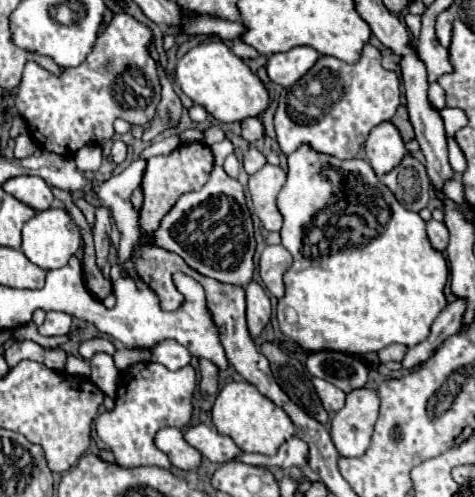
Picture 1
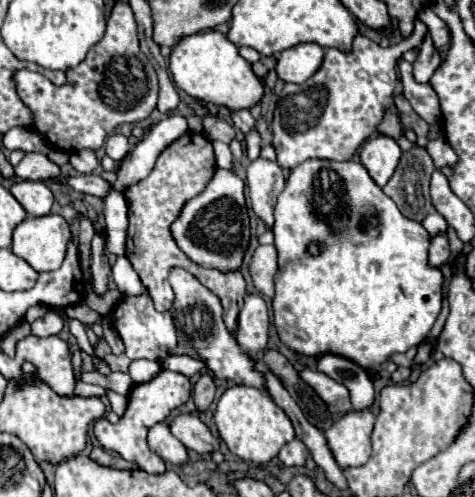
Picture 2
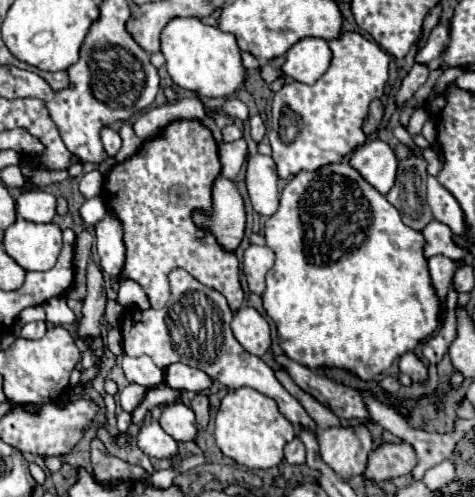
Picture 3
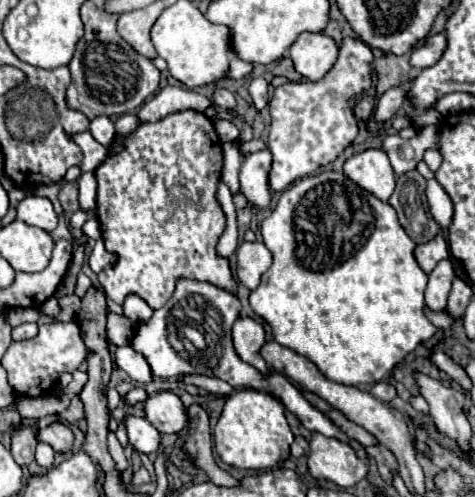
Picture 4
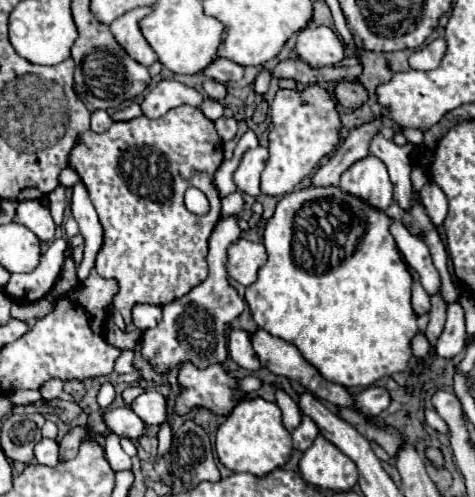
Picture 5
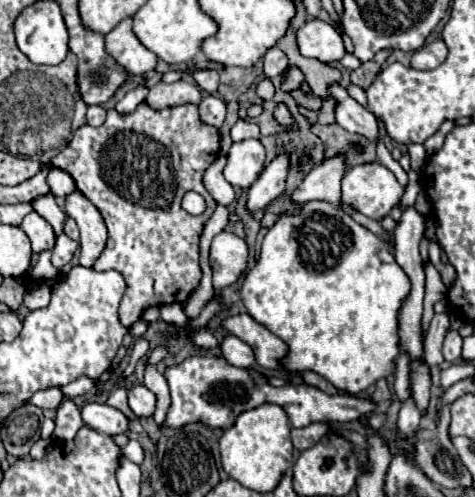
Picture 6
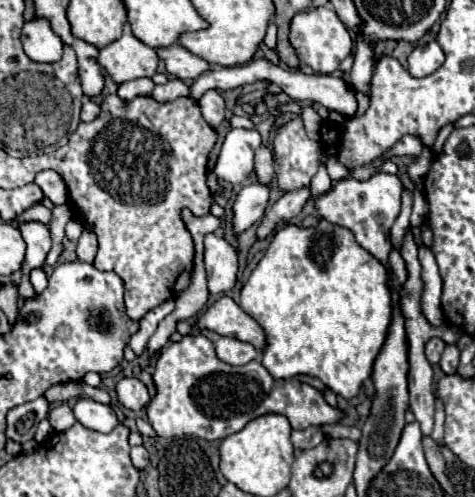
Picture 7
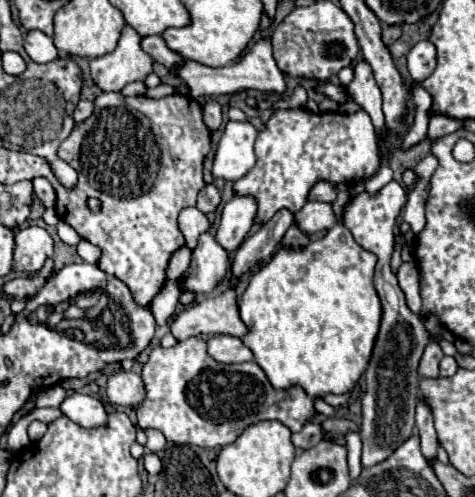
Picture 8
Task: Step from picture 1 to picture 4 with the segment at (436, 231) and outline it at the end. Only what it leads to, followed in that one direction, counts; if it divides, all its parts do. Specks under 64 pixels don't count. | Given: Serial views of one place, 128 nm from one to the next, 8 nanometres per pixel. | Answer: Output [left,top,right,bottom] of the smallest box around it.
[426,258,456,310]

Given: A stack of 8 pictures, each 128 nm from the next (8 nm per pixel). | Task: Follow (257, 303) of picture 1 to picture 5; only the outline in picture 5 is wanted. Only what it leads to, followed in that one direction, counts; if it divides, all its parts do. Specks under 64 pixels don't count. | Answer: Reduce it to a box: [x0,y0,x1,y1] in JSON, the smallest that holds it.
[228,328,302,432]

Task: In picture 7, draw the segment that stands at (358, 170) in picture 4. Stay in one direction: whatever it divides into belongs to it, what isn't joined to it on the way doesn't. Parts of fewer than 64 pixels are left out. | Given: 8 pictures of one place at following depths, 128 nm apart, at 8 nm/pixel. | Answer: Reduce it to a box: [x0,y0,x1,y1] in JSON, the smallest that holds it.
[316,172,402,264]

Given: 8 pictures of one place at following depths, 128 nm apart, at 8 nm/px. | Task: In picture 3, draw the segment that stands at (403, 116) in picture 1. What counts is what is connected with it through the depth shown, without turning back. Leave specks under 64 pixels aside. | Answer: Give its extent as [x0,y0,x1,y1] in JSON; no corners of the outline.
[362,100,384,134]

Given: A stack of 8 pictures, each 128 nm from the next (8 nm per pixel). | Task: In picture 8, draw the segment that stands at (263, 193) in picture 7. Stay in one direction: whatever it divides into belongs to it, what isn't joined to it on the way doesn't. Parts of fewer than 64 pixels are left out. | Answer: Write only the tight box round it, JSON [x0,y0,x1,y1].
[216,196,256,252]

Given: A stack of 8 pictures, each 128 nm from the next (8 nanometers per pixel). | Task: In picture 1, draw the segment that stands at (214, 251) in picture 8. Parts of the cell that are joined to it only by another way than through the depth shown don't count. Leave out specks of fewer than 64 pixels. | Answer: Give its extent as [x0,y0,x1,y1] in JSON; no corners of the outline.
[260,246,292,300]

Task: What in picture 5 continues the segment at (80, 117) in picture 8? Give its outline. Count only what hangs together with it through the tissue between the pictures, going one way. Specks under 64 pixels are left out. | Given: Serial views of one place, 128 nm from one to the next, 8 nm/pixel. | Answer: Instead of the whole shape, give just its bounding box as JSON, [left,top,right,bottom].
[92,110,112,132]

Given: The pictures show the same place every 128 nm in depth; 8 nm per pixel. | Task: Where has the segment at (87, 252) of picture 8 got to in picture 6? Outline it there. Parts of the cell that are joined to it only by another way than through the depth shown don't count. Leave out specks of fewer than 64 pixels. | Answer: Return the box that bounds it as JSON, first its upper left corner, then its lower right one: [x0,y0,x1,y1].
[66,192,106,268]

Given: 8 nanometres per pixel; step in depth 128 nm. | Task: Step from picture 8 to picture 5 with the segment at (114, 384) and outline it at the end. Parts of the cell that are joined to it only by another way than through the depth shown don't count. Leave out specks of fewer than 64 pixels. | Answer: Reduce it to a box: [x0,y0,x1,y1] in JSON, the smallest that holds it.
[132,390,168,426]

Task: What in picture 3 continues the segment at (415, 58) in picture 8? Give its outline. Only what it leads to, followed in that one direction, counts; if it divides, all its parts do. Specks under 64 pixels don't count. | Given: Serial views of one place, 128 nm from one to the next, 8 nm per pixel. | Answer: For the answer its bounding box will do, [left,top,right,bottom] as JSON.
[416,24,450,64]

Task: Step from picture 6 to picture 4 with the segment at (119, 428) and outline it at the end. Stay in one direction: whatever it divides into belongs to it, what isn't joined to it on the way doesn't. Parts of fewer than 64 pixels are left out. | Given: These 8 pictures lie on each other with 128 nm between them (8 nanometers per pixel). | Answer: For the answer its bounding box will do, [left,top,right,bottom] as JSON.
[126,418,160,454]

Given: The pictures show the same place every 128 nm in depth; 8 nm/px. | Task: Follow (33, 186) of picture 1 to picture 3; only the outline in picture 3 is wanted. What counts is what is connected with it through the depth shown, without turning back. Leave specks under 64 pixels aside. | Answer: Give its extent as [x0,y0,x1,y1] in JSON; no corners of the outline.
[16,188,56,222]

